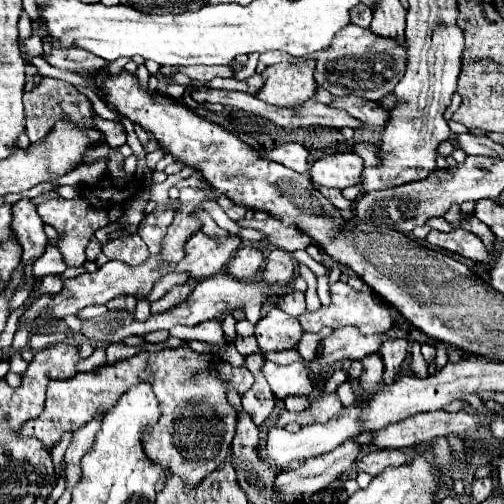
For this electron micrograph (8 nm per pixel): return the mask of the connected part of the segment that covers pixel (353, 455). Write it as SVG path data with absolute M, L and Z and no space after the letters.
M356 438L346 440L340 448L308 458L298 470L282 470L276 474L274 490L284 494L286 498L304 498L310 494L318 494L328 488L338 476L354 466L360 454L360 444Z

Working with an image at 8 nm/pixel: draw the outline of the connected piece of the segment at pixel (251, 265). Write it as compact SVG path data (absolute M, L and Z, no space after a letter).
M244 246L244 248L240 248L240 250L236 252L236 256L228 262L228 268L226 268L226 270L228 270L230 276L234 276L234 278L238 278L238 280L242 280L242 278L252 278L252 276L260 270L262 260L264 260L264 256L262 256L260 250L252 248L252 246Z

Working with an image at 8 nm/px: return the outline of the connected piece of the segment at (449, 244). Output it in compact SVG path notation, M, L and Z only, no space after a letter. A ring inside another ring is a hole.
M432 230L426 236L426 242L436 246L436 248L444 248L450 252L456 252L460 256L466 256L470 260L478 260L478 262L488 262L490 254L486 250L486 246L482 244L482 240L466 230L452 230L452 232L438 232Z

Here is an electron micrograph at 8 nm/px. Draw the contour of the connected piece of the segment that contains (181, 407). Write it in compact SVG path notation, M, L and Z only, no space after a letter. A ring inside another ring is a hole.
M166 348L158 352L142 350L132 358L120 360L112 366L106 364L96 370L76 374L70 380L54 380L46 392L44 412L38 418L28 420L22 426L22 434L36 436L48 448L54 448L62 432L80 428L92 420L98 410L106 412L130 386L144 380L152 384L162 410L158 424L144 432L144 452L172 474L178 474L184 484L194 488L206 474L220 468L222 462L228 460L234 438L236 410L228 404L226 390L222 386L222 374L226 380L230 380L232 386L236 386L238 394L244 394L254 382L254 376L250 376L246 368L240 372L230 364L220 364L218 376L214 376L208 370L208 360L210 356L196 354L190 348ZM194 372L200 372L200 376L190 378Z

